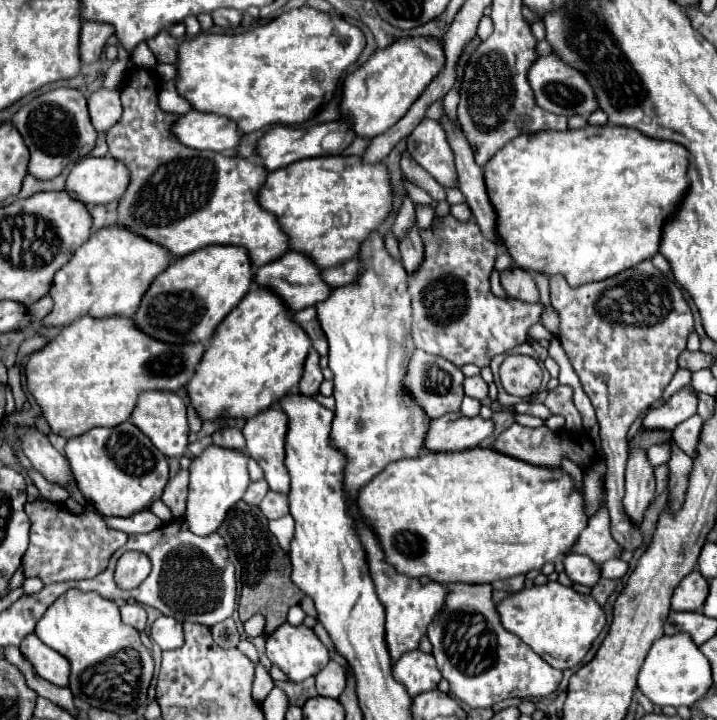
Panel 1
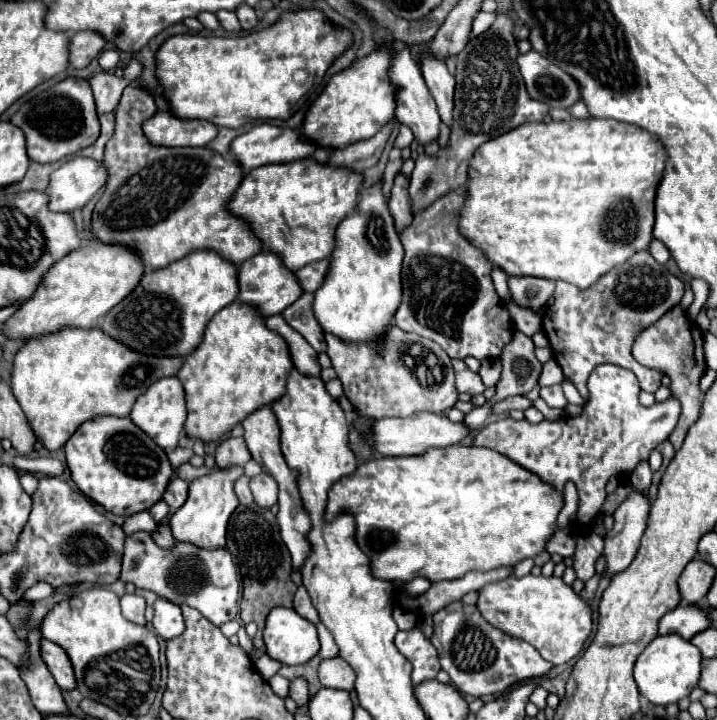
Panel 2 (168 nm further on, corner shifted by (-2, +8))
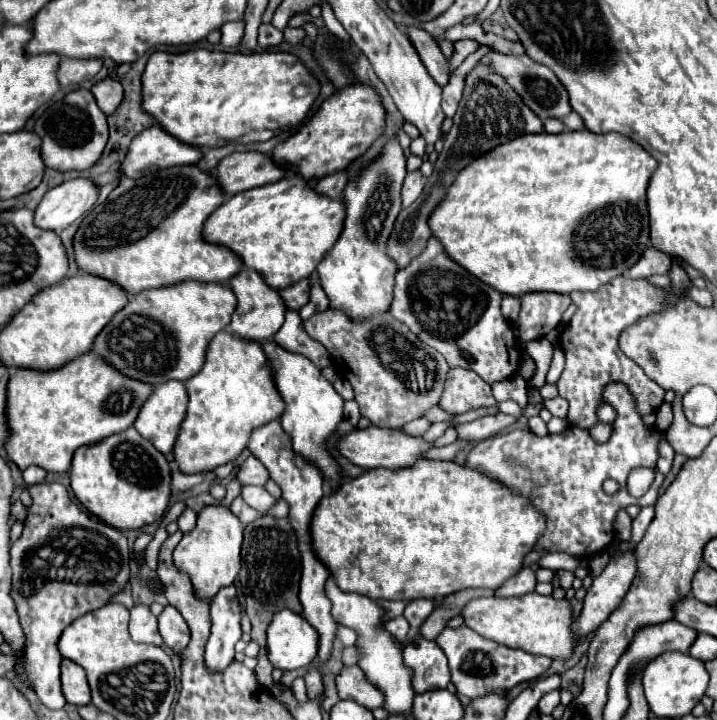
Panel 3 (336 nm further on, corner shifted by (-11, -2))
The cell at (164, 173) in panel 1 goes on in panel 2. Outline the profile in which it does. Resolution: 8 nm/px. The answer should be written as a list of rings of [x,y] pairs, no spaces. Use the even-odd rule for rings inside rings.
[[[133,86],[123,90],[121,102],[115,110],[115,132],[105,146],[103,158],[111,180],[93,210],[93,234],[105,242],[125,242],[127,246],[139,250],[145,266],[153,268],[165,268],[185,254],[203,248],[213,248],[235,266],[243,264],[243,260],[249,260],[251,256],[257,256],[263,250],[263,242],[255,236],[255,232],[251,232],[251,226],[243,218],[231,214],[227,208],[231,196],[243,180],[241,164],[233,158],[223,158],[211,148],[167,148],[151,144],[143,134],[143,122],[155,112],[157,106],[147,90]]]

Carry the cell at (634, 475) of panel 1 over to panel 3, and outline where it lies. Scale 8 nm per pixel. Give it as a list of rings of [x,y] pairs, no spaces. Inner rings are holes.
[[[634,552],[612,558],[604,572],[594,578],[584,596],[582,612],[572,622],[572,634],[578,640],[592,634],[626,596],[636,574],[636,562],[632,558]]]

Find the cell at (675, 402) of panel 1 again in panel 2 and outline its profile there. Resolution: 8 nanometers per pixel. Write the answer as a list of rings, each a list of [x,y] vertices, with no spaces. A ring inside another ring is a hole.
[[[615,364],[597,366],[589,376],[587,388],[591,396],[583,414],[577,418],[565,416],[555,422],[543,420],[539,424],[531,424],[525,418],[503,418],[487,424],[475,436],[475,446],[493,448],[505,454],[513,462],[535,472],[541,480],[553,484],[557,490],[563,490],[565,482],[573,480],[579,492],[577,520],[583,524],[589,524],[603,506],[609,476],[633,472],[639,460],[647,460],[649,452],[669,438],[681,414],[681,404],[673,396],[655,402],[649,408],[641,406],[637,400],[641,388],[635,374]]]

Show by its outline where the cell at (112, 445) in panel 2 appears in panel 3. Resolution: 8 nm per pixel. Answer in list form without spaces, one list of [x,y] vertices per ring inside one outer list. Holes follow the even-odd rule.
[[[130,426],[92,446],[80,446],[72,458],[70,486],[90,514],[118,530],[134,530],[162,520],[170,500],[170,468],[164,454]]]

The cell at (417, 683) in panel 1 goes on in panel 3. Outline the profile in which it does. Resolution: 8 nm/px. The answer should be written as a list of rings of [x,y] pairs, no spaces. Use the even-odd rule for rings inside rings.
[[[418,636],[404,650],[404,664],[412,670],[412,688],[416,694],[446,688],[450,670],[444,652],[434,640]]]

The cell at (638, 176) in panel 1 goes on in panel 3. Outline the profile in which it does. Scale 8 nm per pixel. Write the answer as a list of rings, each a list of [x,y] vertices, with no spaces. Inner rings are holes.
[[[566,130],[562,134],[548,134],[548,132],[524,134],[520,138],[514,138],[512,142],[492,148],[488,154],[482,154],[472,164],[468,164],[456,176],[452,186],[446,190],[446,198],[442,198],[442,202],[428,218],[428,226],[434,238],[444,246],[444,252],[454,262],[458,262],[466,272],[470,272],[484,284],[492,286],[500,294],[520,298],[522,294],[540,292],[540,290],[558,292],[558,294],[570,294],[574,290],[598,290],[602,284],[608,284],[612,278],[622,276],[628,268],[632,268],[650,242],[646,188],[654,170],[656,170],[656,160],[624,134],[592,134],[588,130],[578,130],[578,132]]]

